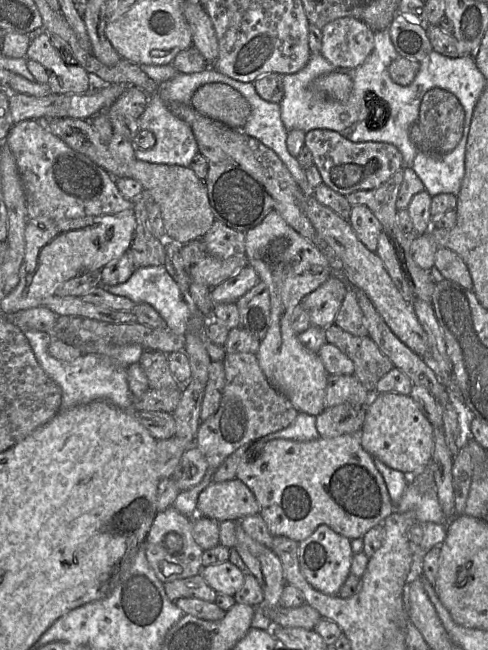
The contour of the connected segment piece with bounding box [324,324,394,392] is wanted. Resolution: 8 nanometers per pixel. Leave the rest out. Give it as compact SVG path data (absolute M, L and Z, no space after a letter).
M336 324L326 327L324 331L326 341L337 346L353 361L355 376L370 392L376 392L378 381L394 368L392 361L369 335L356 336Z

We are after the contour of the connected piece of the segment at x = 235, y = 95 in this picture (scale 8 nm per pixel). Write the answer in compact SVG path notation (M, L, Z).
M218 82L199 87L190 104L202 115L231 129L242 129L251 114L249 103L237 90Z

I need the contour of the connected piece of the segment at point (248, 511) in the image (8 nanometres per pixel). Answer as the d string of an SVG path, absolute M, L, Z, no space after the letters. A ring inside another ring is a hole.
M234 478L211 482L200 492L197 514L216 522L239 521L259 513L259 504L253 492L241 480Z

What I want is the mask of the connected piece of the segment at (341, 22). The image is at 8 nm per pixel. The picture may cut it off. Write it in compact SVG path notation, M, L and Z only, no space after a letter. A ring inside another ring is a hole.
M354 17L335 19L321 31L320 54L339 68L353 69L360 66L374 48L374 32Z

